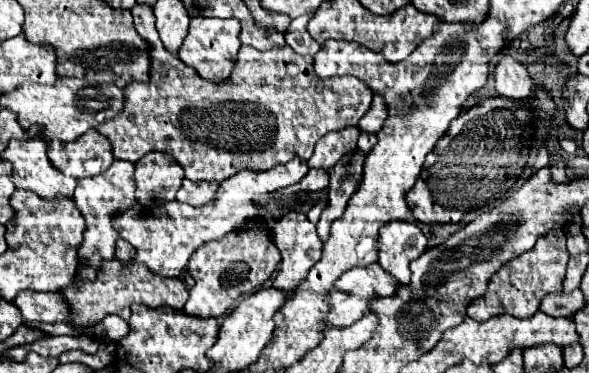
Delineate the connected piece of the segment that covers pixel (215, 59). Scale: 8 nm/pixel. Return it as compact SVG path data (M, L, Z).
M193 17L191 25L189 25L189 35L185 37L177 55L185 65L189 65L197 73L201 73L201 77L207 77L211 81L221 81L221 77L231 75L233 65L237 61L237 53L241 47L239 33L241 33L241 23L235 19Z

